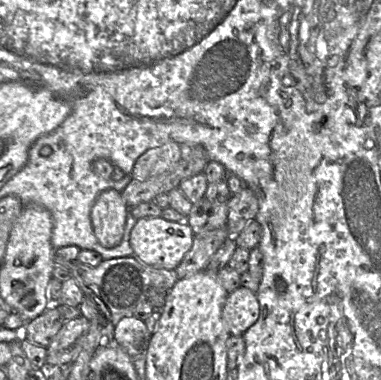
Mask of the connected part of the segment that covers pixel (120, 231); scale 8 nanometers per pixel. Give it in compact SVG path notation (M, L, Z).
M108 189L100 193L91 209L91 222L98 242L105 248L114 248L122 242L129 207L121 192Z

